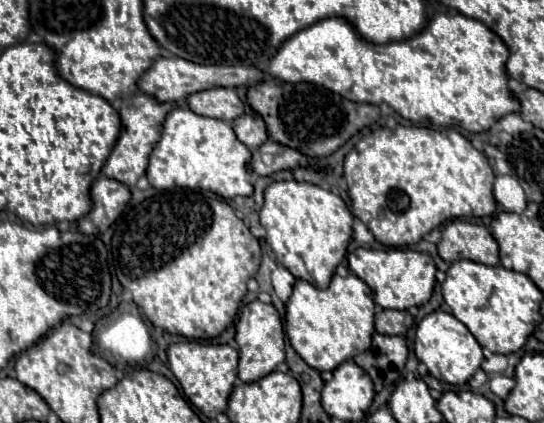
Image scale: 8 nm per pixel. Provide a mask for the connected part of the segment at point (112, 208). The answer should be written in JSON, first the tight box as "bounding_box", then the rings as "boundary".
{"bounding_box":[85,177,131,231],"boundary":[[[99,177],[93,181],[91,185],[91,203],[93,209],[85,215],[89,221],[93,221],[93,225],[103,231],[121,215],[121,211],[125,209],[127,201],[129,201],[131,193],[125,185],[121,185],[115,179],[107,179],[107,177]]]}

